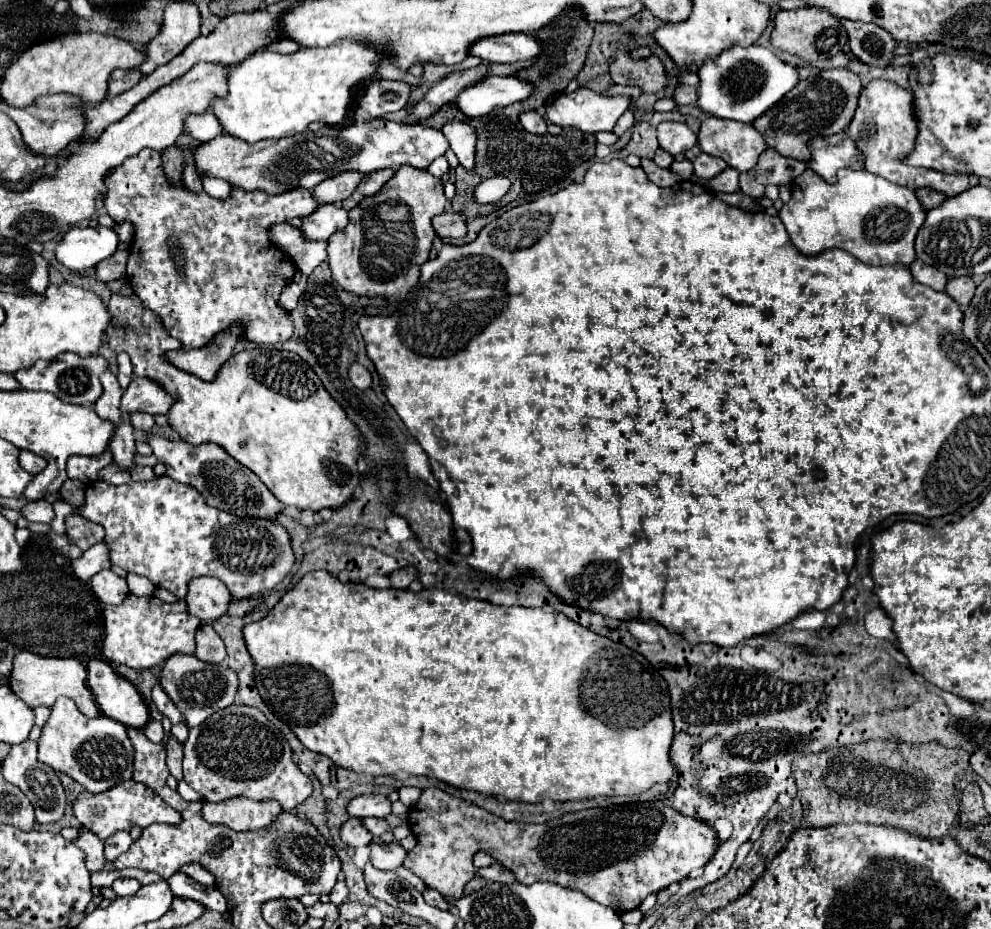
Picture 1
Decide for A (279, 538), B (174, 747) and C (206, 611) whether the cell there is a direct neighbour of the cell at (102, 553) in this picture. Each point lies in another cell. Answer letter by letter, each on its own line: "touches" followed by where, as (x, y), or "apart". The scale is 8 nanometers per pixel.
A: touches (110, 551)
B: apart
C: apart

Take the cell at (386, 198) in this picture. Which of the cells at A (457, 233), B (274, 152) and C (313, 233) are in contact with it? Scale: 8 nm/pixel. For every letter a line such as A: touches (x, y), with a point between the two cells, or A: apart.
A: touches (432, 222)
B: touches (412, 167)
C: touches (342, 228)

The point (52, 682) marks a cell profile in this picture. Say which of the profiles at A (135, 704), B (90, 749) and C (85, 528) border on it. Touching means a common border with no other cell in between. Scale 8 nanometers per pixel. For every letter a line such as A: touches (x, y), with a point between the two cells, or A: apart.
A: touches (96, 700)
B: touches (76, 705)
C: apart

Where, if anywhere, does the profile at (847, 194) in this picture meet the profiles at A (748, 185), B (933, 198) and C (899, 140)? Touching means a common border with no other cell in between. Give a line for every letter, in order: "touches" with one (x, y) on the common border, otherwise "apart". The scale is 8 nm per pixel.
A: touches (797, 177)
B: touches (920, 200)
C: touches (889, 180)

